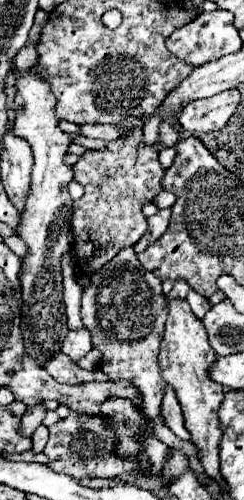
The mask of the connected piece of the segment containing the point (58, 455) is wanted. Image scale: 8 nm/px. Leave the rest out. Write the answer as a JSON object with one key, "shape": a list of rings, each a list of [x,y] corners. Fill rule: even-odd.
{"shape":[[[70,412],[66,418],[58,420],[50,428],[50,438],[44,448],[44,454],[48,456],[48,466],[54,472],[68,474],[76,480],[82,478],[116,478],[124,474],[132,474],[138,470],[140,462],[136,456],[120,456],[116,452],[120,444],[118,430],[106,422],[104,416],[84,416],[78,412]]]}

